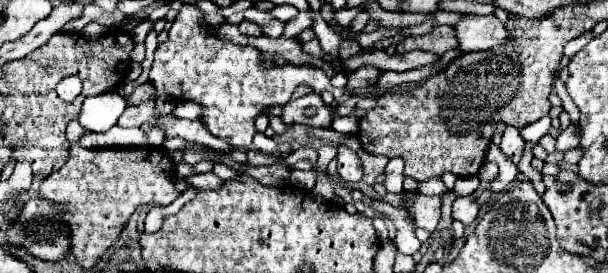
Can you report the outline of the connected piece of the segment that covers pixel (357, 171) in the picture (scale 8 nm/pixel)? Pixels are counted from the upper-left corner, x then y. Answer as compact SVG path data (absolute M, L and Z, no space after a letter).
M339 146L339 154L337 154L337 170L339 170L339 176L345 180L345 182L359 182L361 176L363 176L363 166L361 166L361 160L357 158L357 154L345 146Z

